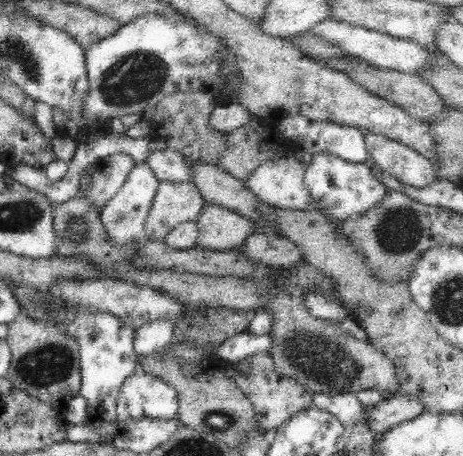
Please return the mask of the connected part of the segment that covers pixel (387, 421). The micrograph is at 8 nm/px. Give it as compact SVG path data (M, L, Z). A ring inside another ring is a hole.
M396 393L388 399L380 400L372 408L368 408L365 413L369 428L383 433L392 426L400 425L404 421L418 417L422 412L426 412L419 399L412 399L404 393Z

